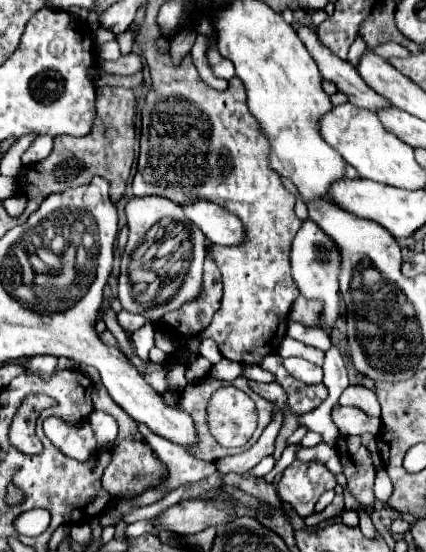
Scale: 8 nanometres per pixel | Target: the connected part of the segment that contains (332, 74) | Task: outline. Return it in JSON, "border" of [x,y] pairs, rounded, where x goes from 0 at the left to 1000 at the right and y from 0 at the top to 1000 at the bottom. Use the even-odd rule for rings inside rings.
{"border":[[[709,47],[700,54],[700,65],[714,72],[723,94],[742,109],[746,127],[756,130],[761,145],[784,149],[793,156],[793,163],[808,167],[831,192],[859,196],[859,199],[873,199],[873,203],[887,203],[887,199],[901,199],[901,196],[920,192],[906,178],[883,170],[845,141],[840,127],[831,120],[822,120],[817,112],[798,112],[798,105],[789,105],[784,98],[770,98],[770,91],[761,91],[761,83],[751,83],[751,72],[746,72],[737,54],[728,54],[723,47]]]}

